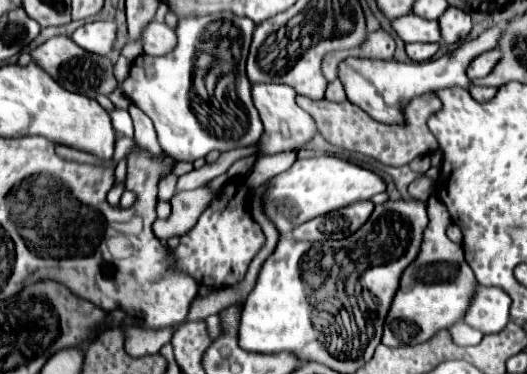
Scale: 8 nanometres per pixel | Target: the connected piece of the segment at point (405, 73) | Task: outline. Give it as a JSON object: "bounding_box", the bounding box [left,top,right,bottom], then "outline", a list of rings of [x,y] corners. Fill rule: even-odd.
{"bounding_box":[337,26,503,124],"outline":[[[495,26],[489,28],[485,34],[471,42],[463,42],[455,52],[441,56],[437,60],[427,60],[427,62],[407,62],[401,64],[397,60],[365,60],[365,58],[347,58],[345,62],[339,64],[337,76],[341,78],[341,84],[345,88],[347,100],[355,106],[359,106],[369,118],[381,124],[403,124],[403,108],[417,98],[419,94],[427,92],[437,92],[439,88],[449,88],[449,86],[461,86],[469,88],[469,78],[465,74],[469,62],[477,56],[483,54],[485,50],[497,48],[499,36],[503,28]]]}

